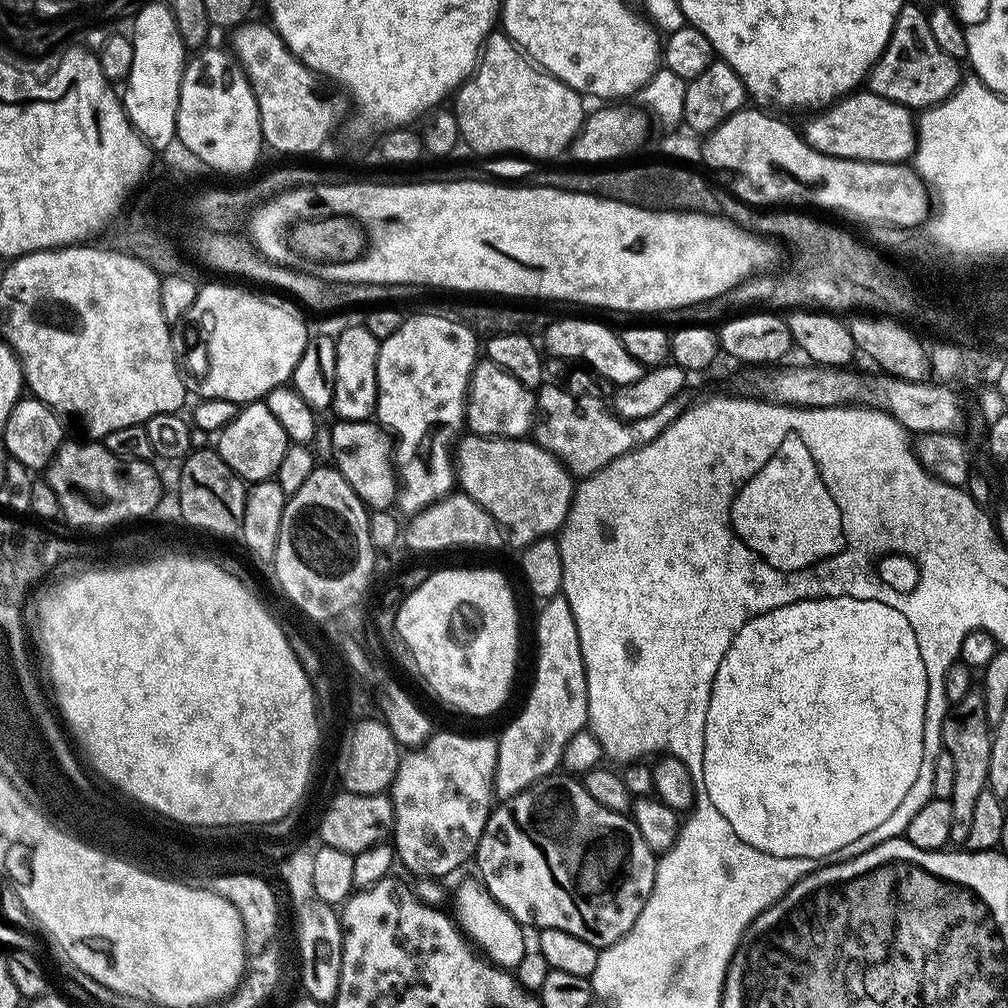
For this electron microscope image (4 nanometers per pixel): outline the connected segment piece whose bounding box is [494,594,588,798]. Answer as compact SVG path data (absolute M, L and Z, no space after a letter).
M563 594L543 601L539 606L540 613L536 616L536 681L528 692L528 701L525 702L524 709L509 722L508 729L498 736L496 745L494 792L500 798L516 796L537 780L553 775L561 767L570 738L574 738L574 734L581 732L588 724L588 672L584 668L582 646L574 614Z

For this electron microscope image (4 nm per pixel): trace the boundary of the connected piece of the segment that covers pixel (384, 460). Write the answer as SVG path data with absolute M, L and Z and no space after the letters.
M337 419L335 423L332 428L332 456L336 459L333 460L334 466L369 509L391 509L398 498L398 477L389 437L376 422Z

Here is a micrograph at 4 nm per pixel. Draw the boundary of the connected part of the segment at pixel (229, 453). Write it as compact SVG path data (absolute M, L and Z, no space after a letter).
M264 402L243 405L236 416L219 430L218 438L220 438L220 445L218 445L220 456L244 482L275 477L278 466L282 462L282 454L286 454L290 443L282 426L278 426L278 418L270 414L268 405Z

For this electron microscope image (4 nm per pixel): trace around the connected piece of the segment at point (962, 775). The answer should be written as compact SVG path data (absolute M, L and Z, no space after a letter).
M979 691L969 692L966 698L962 698L951 709L950 715L944 721L943 747L954 758L954 790L952 791L952 829L950 841L953 845L967 845L970 834L970 818L974 818L974 802L978 802L978 794L982 794L988 788L988 771L990 770L990 754L992 753L992 732L986 718L984 709L984 697Z

